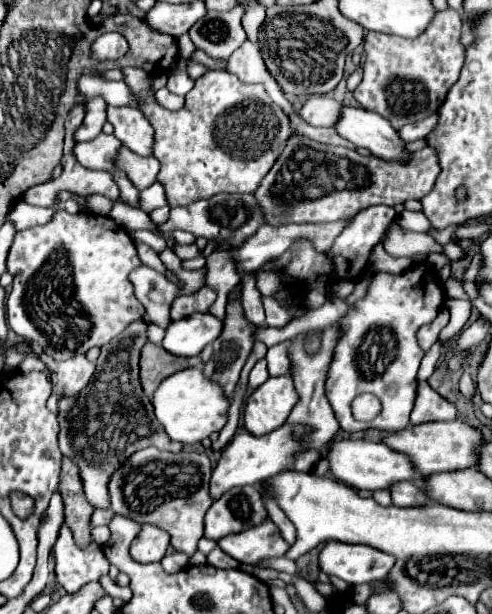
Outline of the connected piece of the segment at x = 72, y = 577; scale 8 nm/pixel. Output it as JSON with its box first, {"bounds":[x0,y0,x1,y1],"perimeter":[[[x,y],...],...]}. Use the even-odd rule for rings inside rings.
{"bounds":[54,525,110,593],"perimeter":[[[66,525],[60,527],[54,555],[58,585],[64,587],[67,593],[75,593],[88,581],[100,581],[102,575],[108,575],[110,563],[100,545],[90,543],[84,549],[76,547],[72,531]]]}

